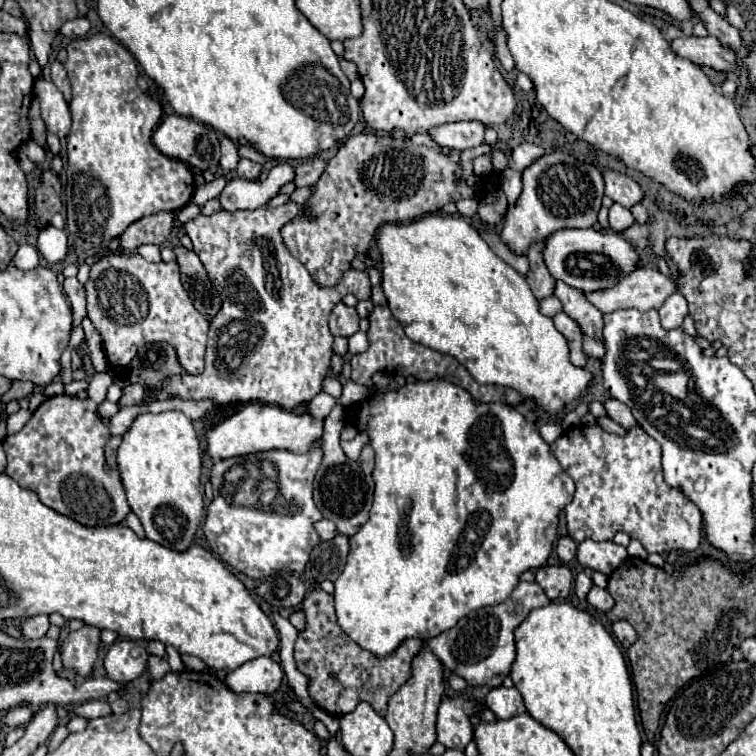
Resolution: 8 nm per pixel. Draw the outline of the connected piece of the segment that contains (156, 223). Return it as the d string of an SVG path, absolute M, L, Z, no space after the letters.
M166 211L138 219L120 237L121 246L118 250L138 249L140 245L150 245L150 243L164 245L172 229L172 219L174 213L166 213Z

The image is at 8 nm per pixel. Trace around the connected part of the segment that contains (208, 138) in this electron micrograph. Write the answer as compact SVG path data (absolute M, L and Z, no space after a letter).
M166 115L160 125L156 127L154 135L152 135L152 141L154 145L168 157L172 159L178 159L178 161L184 161L186 165L194 167L194 169L210 169L210 167L218 167L218 161L220 161L220 141L218 141L218 135L216 131L200 125L200 123L194 123L186 117L180 117L180 115Z

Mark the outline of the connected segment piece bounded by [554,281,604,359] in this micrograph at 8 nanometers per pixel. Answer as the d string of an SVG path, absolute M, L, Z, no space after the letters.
M558 281L554 295L558 299L564 299L564 313L574 319L580 325L580 331L584 335L584 355L602 359L604 357L604 343L602 343L602 313L590 305L582 291L568 287L566 283Z

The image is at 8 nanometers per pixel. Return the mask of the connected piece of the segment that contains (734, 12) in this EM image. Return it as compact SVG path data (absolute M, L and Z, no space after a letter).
M728 3L728 15L726 15L726 19L728 19L728 23L730 25L734 25L736 29L740 29L740 31L744 31L746 29L746 23L744 23L744 19L742 19L742 15L738 13L738 9L732 5L732 3Z

